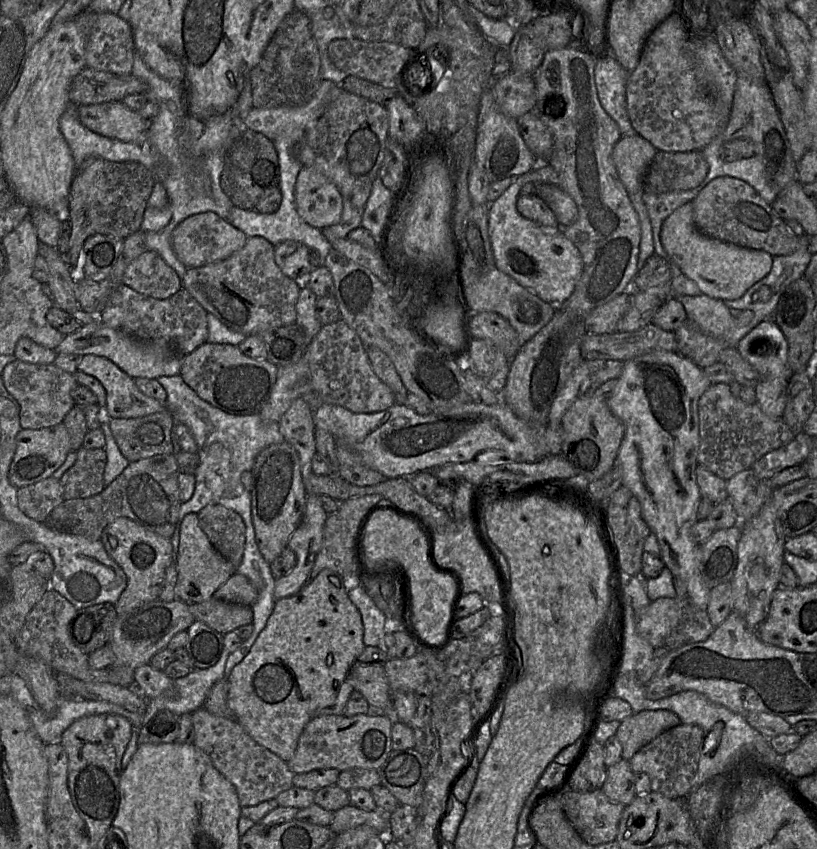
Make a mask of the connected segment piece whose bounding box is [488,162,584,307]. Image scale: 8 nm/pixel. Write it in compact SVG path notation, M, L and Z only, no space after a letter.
M538 162L535 168L520 175L516 183L489 204L488 230L495 266L555 307L573 293L583 272L583 259L578 248L562 233L559 224L558 228L541 227L518 212L516 202L521 187L526 184L524 182L559 185L559 175L548 162Z

